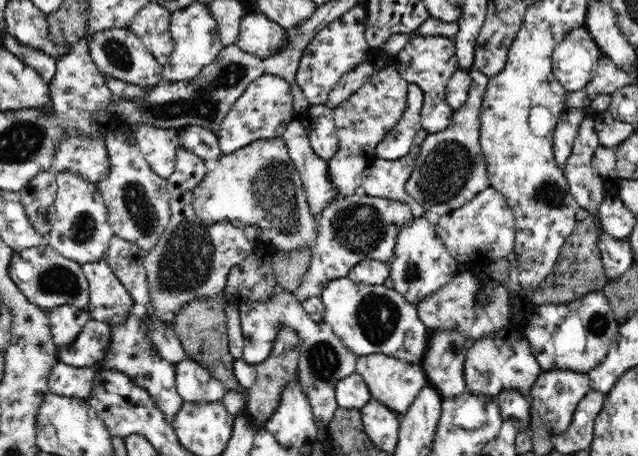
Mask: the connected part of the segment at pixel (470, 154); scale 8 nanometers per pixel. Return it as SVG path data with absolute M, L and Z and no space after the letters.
M471 71L472 85L464 105L456 109L452 116L450 125L444 131L427 134L422 141L417 165L412 171L405 191L416 202L418 202L429 214L430 217L440 217L452 213L461 205L467 204L477 193L484 191L489 186L489 177L484 155L481 151L479 129L480 129L480 108L484 95L488 88L490 78L480 71Z

